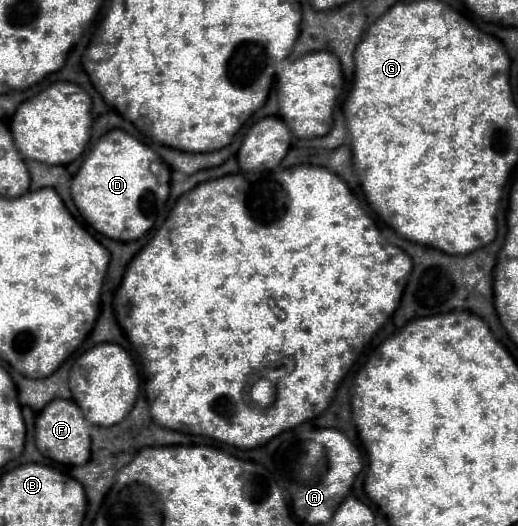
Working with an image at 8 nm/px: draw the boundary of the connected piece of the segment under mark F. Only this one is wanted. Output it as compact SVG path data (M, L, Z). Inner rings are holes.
M54 399L48 403L36 419L36 447L42 455L64 463L64 465L84 465L90 457L90 427L80 413L80 407L66 399Z

